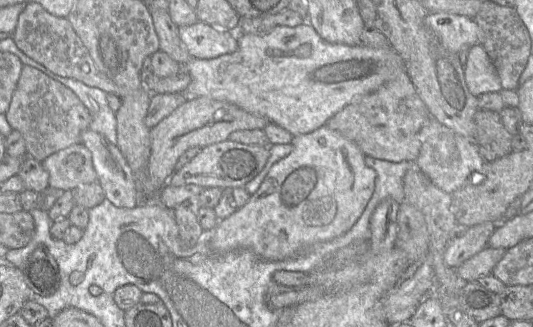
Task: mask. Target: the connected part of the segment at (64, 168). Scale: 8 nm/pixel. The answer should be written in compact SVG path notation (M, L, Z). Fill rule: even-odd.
M80 142L51 154L41 164L49 174L49 187L71 191L78 185L97 182L91 152Z

